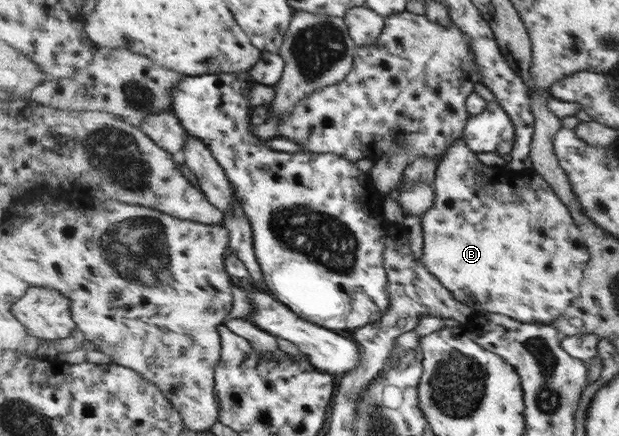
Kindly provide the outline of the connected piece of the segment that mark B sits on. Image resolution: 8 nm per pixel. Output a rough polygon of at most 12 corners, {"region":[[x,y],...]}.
{"region":[[461,138],[422,261],[474,313],[550,324],[590,251],[545,177]]}

